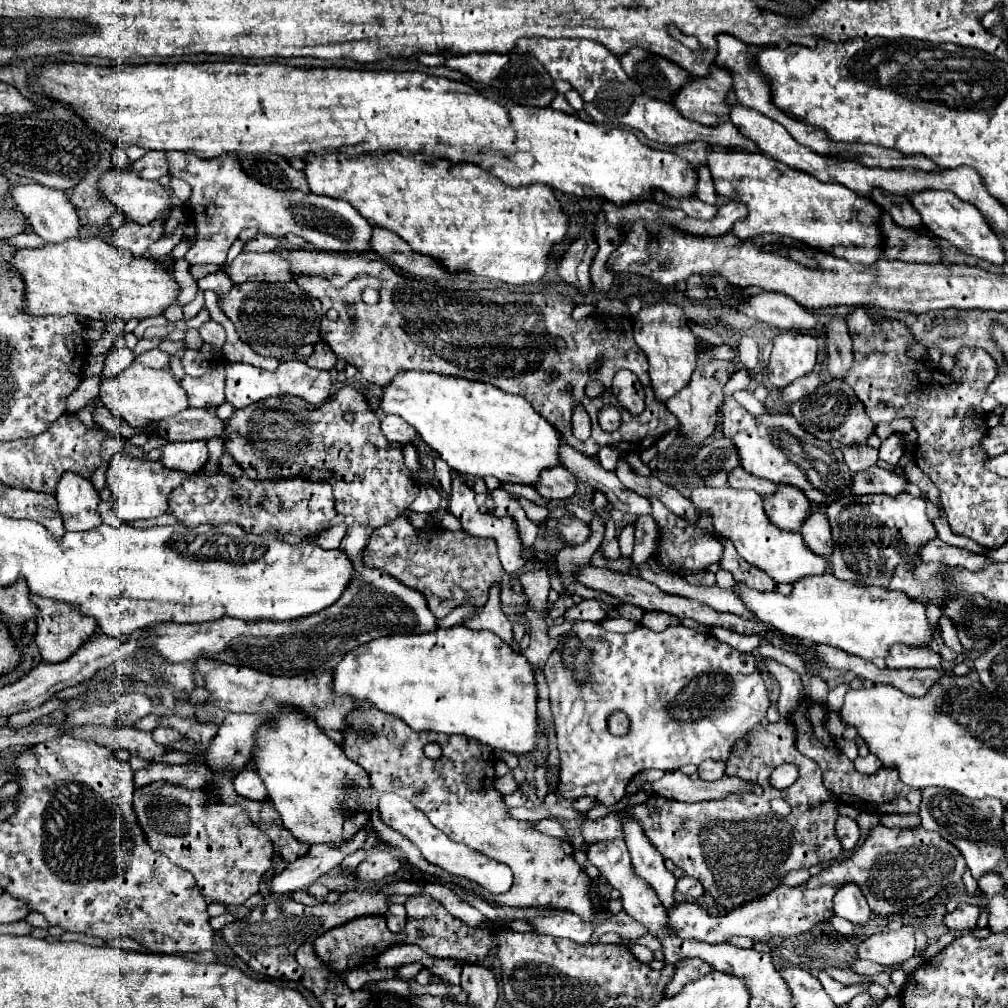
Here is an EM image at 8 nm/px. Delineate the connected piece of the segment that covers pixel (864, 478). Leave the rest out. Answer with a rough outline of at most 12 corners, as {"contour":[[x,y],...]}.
{"contour":[[870,466],[854,474],[850,492],[898,496],[906,478]]}

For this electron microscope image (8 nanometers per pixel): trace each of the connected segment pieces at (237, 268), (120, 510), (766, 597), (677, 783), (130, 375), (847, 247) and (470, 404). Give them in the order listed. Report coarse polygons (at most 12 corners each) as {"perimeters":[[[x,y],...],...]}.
{"perimeters":[[[278,252],[238,254],[222,264],[234,284],[292,282]],[[114,454],[105,475],[124,522],[166,514],[188,478]],[[804,576],[736,594],[780,632],[864,660],[930,648],[904,592]],[[666,772],[646,792],[682,802],[720,800],[764,790],[756,782],[724,774],[720,780],[690,780]],[[170,368],[102,378],[104,406],[134,428],[186,410]],[[710,150],[740,240],[790,236],[858,264],[880,208],[764,154]],[[402,370],[380,410],[454,470],[536,484],[558,432],[522,396]]]}

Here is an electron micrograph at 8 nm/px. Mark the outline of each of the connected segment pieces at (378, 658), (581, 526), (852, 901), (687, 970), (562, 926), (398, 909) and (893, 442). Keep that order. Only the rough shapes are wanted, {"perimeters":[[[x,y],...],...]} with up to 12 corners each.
{"perimeters":[[[490,630],[392,634],[332,670],[416,732],[536,748],[534,672]],[[576,516],[560,518],[562,540],[580,546],[590,538],[590,526]],[[848,882],[834,896],[834,914],[860,926],[870,908]],[[686,958],[676,964],[676,976],[664,990],[670,998],[682,990],[688,980],[702,974],[708,966],[700,958]],[[572,914],[536,916],[536,932],[588,944],[594,928]],[[390,904],[384,914],[388,928],[400,932],[406,924],[406,910]],[[896,434],[882,440],[880,460],[900,468],[904,456],[902,440]]]}

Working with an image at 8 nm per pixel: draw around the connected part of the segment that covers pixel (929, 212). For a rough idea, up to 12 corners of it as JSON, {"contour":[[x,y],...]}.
{"contour":[[952,192],[908,196],[936,238],[988,262],[1004,262],[982,212]]}

